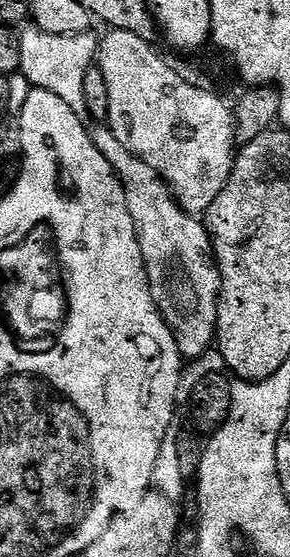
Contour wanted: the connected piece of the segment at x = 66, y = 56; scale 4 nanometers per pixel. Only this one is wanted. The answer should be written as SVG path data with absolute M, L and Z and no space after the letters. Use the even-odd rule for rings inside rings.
M36 26L26 27L20 33L20 75L26 76L33 88L51 90L51 94L56 94L60 100L67 102L67 106L71 106L71 110L75 110L78 114L84 113L83 78L87 74L87 70L94 67L99 56L99 40L96 40L93 35L92 31L88 31L74 36L59 36L47 34Z

